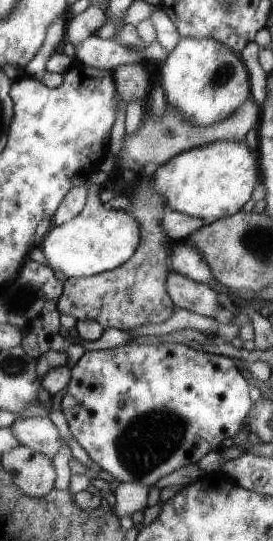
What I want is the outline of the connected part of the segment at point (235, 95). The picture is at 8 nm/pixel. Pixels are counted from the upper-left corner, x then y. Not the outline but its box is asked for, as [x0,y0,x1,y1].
[159,37,250,127]

